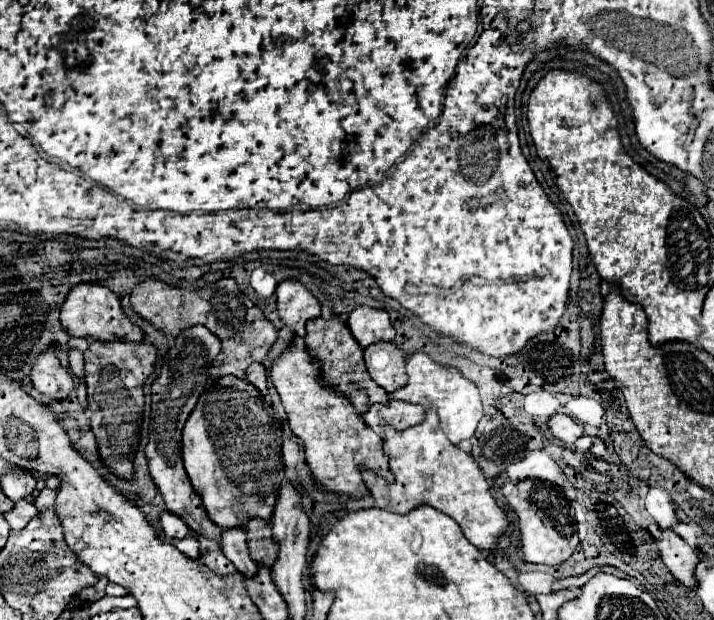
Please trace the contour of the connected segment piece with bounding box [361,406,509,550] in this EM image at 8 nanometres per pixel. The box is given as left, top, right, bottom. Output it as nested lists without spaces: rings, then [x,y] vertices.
[[[425,406],[425,422],[421,422],[421,426],[411,426],[409,430],[393,430],[385,426],[383,448],[395,476],[393,482],[387,482],[369,468],[361,468],[363,482],[379,508],[405,514],[419,504],[433,506],[451,516],[473,546],[479,550],[493,550],[497,536],[509,524],[507,516],[493,500],[475,458],[445,438],[433,406]]]

